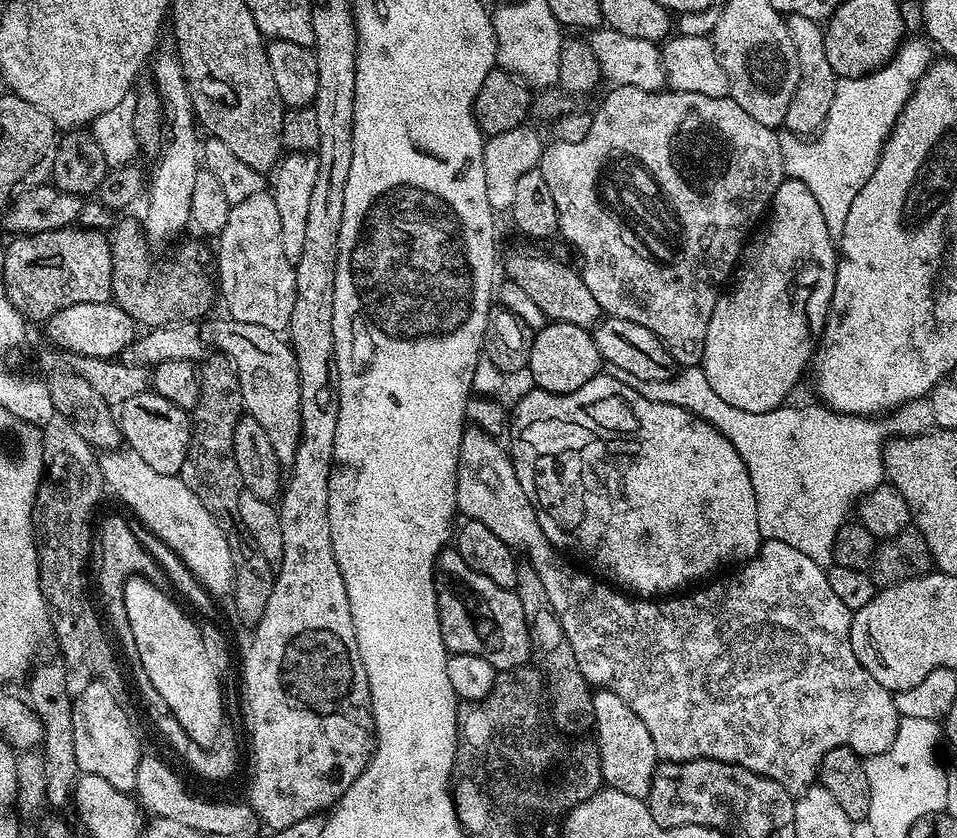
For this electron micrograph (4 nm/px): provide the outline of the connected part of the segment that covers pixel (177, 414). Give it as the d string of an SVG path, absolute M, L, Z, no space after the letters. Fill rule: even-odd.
M151 390L134 394L134 398L119 405L118 431L123 443L128 444L131 452L138 454L138 458L142 458L150 470L158 470L158 474L167 476L177 475L182 470L192 437L192 425L189 413L174 406L174 402L166 402L166 398Z

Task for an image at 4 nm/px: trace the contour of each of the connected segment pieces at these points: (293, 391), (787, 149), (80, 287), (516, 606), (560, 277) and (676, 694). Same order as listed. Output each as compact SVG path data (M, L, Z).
M223 319L215 322L212 336L203 332L196 322L177 322L145 331L126 350L127 363L155 366L175 360L200 362L206 356L204 348L210 347L213 340L220 347L217 349L231 360L238 374L244 412L252 416L262 430L266 430L281 466L290 466L300 445L300 379L292 345L281 333L266 330L266 326L250 326L250 322Z
M905 39L895 56L877 72L837 83L836 97L830 102L830 114L815 138L795 136L787 130L779 133L785 173L793 180L801 180L810 194L818 198L822 218L826 218L826 230L830 230L832 237L840 237L854 194L858 194L858 190L866 186L870 174L874 174L888 134L900 116L900 109L914 85L924 77L929 64L933 63L931 51L927 39Z
M69 226L39 232L29 236L17 235L16 240L4 252L4 276L2 282L14 307L29 321L47 322L58 310L66 306L78 306L78 302L109 303L112 300L112 246L107 235L92 232L88 228Z
M452 546L437 556L435 577L440 629L449 653L478 654L498 670L516 670L529 663L530 623L513 589L494 586L478 570L470 570Z
M512 252L505 264L503 261L502 268L503 271L504 268L508 271L507 279L522 286L522 290L532 299L534 306L538 306L538 310L542 310L542 314L549 321L558 320L587 327L595 325L601 319L602 309L598 298L594 298L594 294L590 294L590 286L586 286L586 282L573 265L571 268L570 265L563 264L562 261L555 260L552 256L535 256L532 252Z
M465 427L458 454L458 474L456 475L456 506L461 517L482 522L489 530L494 530L506 546L519 554L538 572L549 596L549 609L556 613L558 622L566 634L566 642L574 649L574 658L578 658L578 670L587 678L589 685L600 690L618 694L642 722L646 722L646 730L650 730L650 738L654 738L654 750L661 761L670 760L717 760L727 764L737 764L759 776L778 782L783 788L793 794L799 794L813 783L814 774L819 773L822 758L835 748L849 748L858 753L861 758L882 754L894 742L896 731L901 722L901 716L896 709L896 698L888 692L858 662L854 650L850 646L850 626L852 611L843 604L830 590L827 571L821 565L814 563L802 550L794 550L794 546L786 546L786 542L764 540L756 551L753 560L737 567L733 576L725 580L716 580L697 592L688 590L679 598L637 598L611 583L599 584L595 575L587 576L584 572L576 572L572 564L563 560L555 544L550 543L540 525L540 518L535 506L526 498L526 490L522 490L522 482L518 482L518 474L512 465L512 457L488 432L480 428Z

